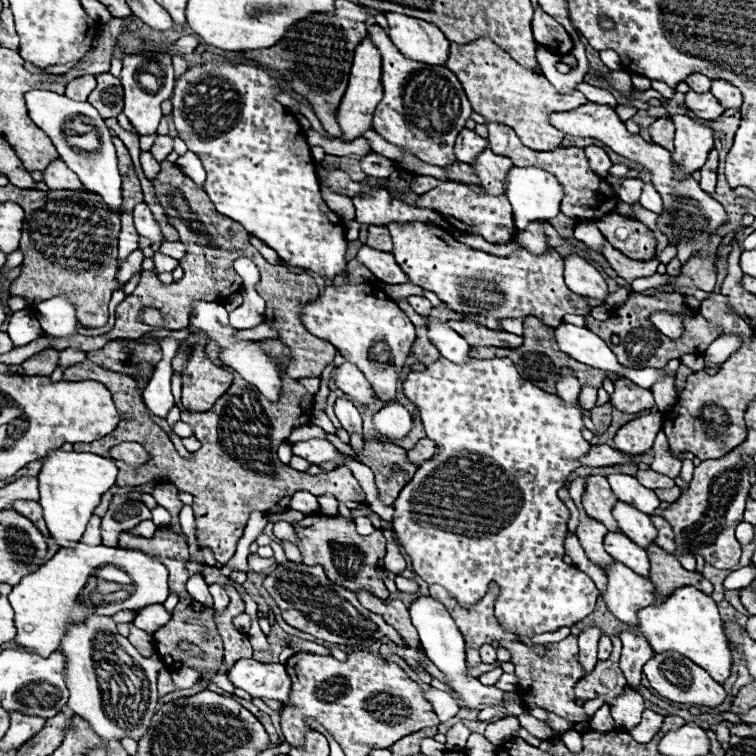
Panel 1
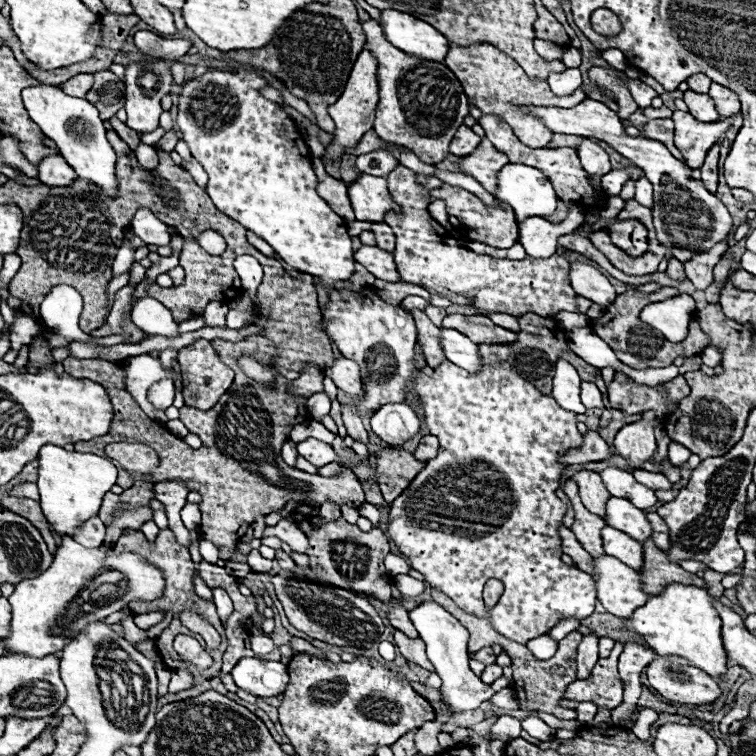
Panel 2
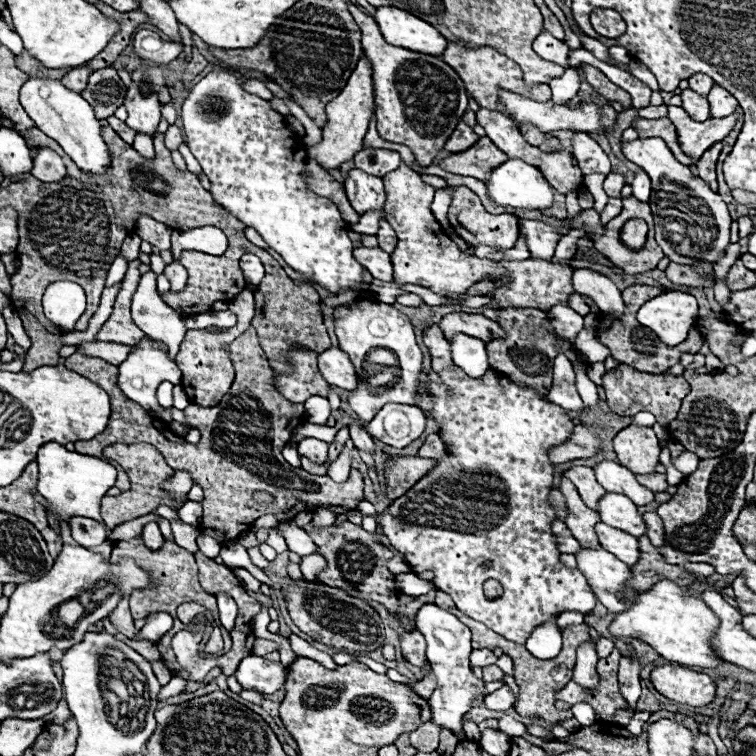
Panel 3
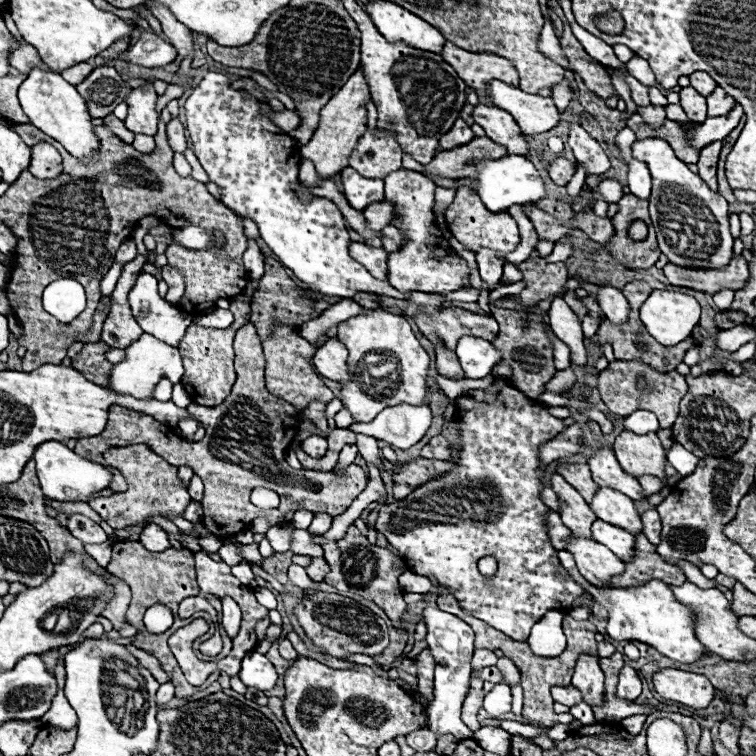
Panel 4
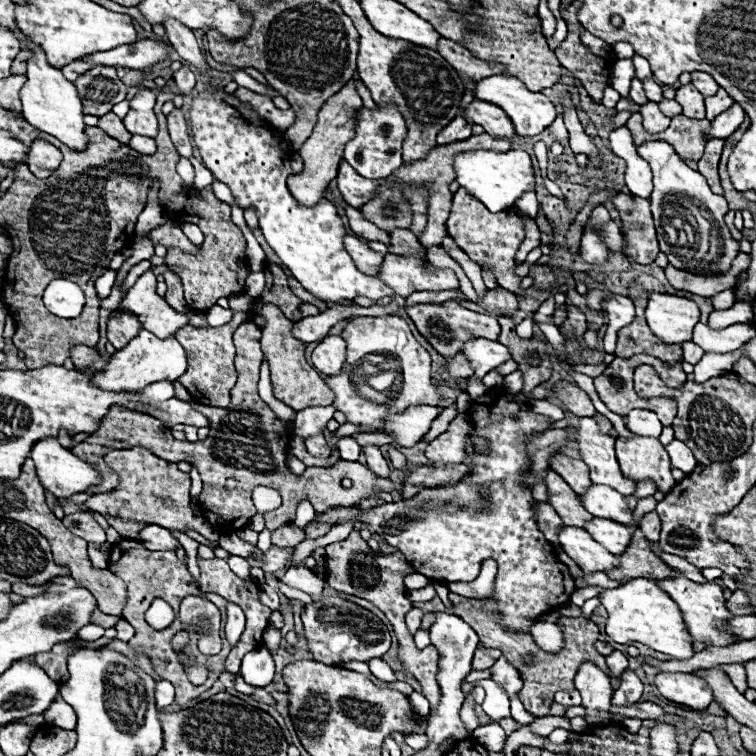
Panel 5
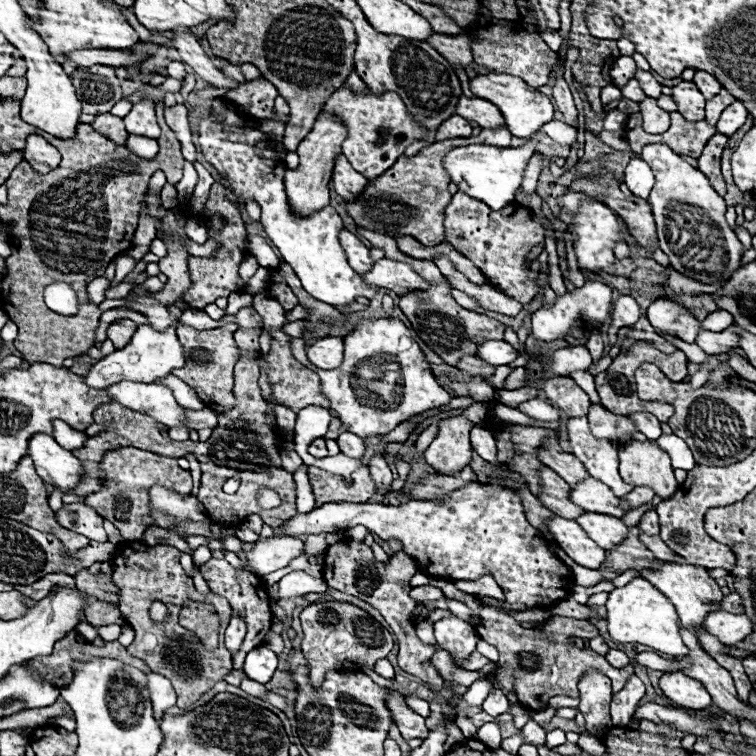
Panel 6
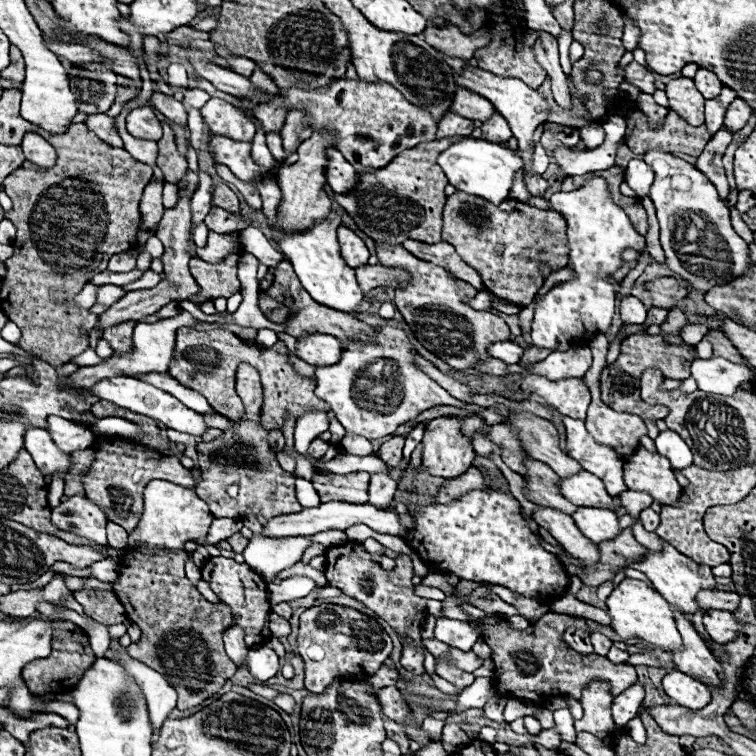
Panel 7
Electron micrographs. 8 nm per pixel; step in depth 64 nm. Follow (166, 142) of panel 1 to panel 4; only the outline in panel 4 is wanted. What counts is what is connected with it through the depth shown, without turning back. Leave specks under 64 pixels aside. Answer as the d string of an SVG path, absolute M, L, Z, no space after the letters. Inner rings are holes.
M178 118L170 120L170 124L166 126L166 134L168 134L168 144L174 152L184 152L186 150L186 136L184 136L184 126L180 124Z

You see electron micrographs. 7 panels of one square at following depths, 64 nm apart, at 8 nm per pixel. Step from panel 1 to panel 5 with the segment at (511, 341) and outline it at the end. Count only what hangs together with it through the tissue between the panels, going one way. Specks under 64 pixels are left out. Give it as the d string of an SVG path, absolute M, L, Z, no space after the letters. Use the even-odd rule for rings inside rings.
M448 300L444 304L408 306L406 312L412 318L412 322L416 324L416 328L420 330L420 334L434 346L434 350L438 350L446 358L458 354L460 346L466 340L470 340L470 338L490 338L490 340L496 340L498 334L500 334L500 324L498 324L496 318L486 316L486 314L478 314L478 312L470 312L470 310L462 308L460 304L456 304L452 300Z

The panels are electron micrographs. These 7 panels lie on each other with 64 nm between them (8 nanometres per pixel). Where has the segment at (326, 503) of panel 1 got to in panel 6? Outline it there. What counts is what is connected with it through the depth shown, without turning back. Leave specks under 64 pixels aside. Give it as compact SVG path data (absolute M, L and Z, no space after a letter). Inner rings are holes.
M320 533L317 535L308 535L305 541L306 556L316 556L317 554L325 553L328 548L328 544L325 541L326 533Z

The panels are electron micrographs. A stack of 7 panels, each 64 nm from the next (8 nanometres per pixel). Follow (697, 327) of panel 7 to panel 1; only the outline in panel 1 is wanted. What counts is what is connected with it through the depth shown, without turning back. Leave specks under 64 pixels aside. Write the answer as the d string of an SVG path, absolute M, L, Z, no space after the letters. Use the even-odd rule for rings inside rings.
M656 312L656 314L650 316L650 320L668 338L678 338L682 334L682 330L684 330L680 316L670 316L668 312Z

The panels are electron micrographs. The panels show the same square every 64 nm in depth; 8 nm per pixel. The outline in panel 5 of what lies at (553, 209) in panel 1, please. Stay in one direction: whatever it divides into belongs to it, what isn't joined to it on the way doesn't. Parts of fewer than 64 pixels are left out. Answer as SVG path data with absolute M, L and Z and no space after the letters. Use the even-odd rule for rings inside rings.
M490 150L464 152L454 158L454 170L458 174L456 182L472 196L476 196L490 212L508 210L518 198L522 198L524 192L528 192L530 188L536 192L538 186L530 156L524 150L508 150L504 154L496 154Z

